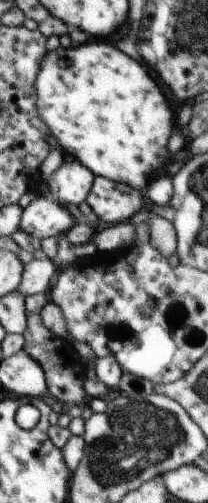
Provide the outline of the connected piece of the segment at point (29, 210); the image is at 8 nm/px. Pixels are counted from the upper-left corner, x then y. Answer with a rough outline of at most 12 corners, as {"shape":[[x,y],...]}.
{"shape":[[38,195],[23,209],[20,230],[41,240],[66,234],[75,216]]}

